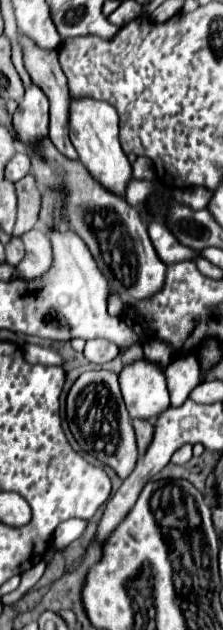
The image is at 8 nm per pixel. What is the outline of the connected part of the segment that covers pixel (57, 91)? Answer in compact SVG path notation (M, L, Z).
M19 34L17 38L21 50L23 50L23 62L25 62L25 70L29 72L33 84L37 84L49 98L51 102L51 122L49 122L49 138L51 142L57 146L57 150L61 150L67 158L77 158L77 152L69 140L69 88L67 88L67 78L59 66L57 60L57 50L45 50L41 46L37 46L29 36Z

